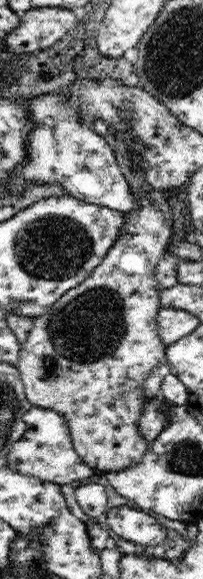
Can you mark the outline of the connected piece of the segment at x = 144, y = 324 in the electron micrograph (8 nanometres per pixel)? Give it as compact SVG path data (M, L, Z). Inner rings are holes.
M139 190L136 202L139 210L124 214L124 231L120 232L102 263L80 285L56 300L47 314L33 319L32 330L22 343L16 366L31 407L55 409L61 413L69 422L73 449L89 468L102 476L140 464L145 456L149 445L138 431L143 401L147 400L145 395L141 395L141 382L150 369L162 363L168 364L167 346L161 343L157 332L161 303L156 266L167 250L172 232L159 203L149 200L147 192Z

